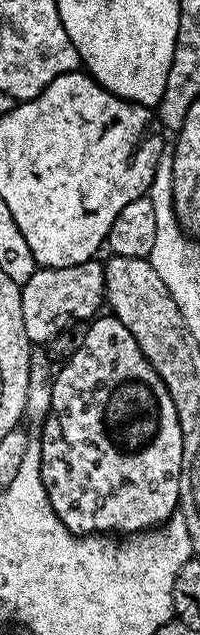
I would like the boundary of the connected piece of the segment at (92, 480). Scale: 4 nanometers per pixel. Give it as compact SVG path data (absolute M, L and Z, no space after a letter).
M97 316L92 319L87 336L79 352L71 356L56 371L53 380L53 395L49 414L46 416L45 427L42 429L42 476L47 496L51 500L51 506L59 516L62 524L73 534L82 536L109 536L118 530L118 535L134 536L148 531L150 528L160 527L169 521L178 509L181 497L179 496L179 484L181 483L181 465L183 464L183 432L181 421L175 412L175 404L169 395L169 389L163 384L163 380L151 368L147 356L139 348L135 336L119 319L112 316L101 318Z

